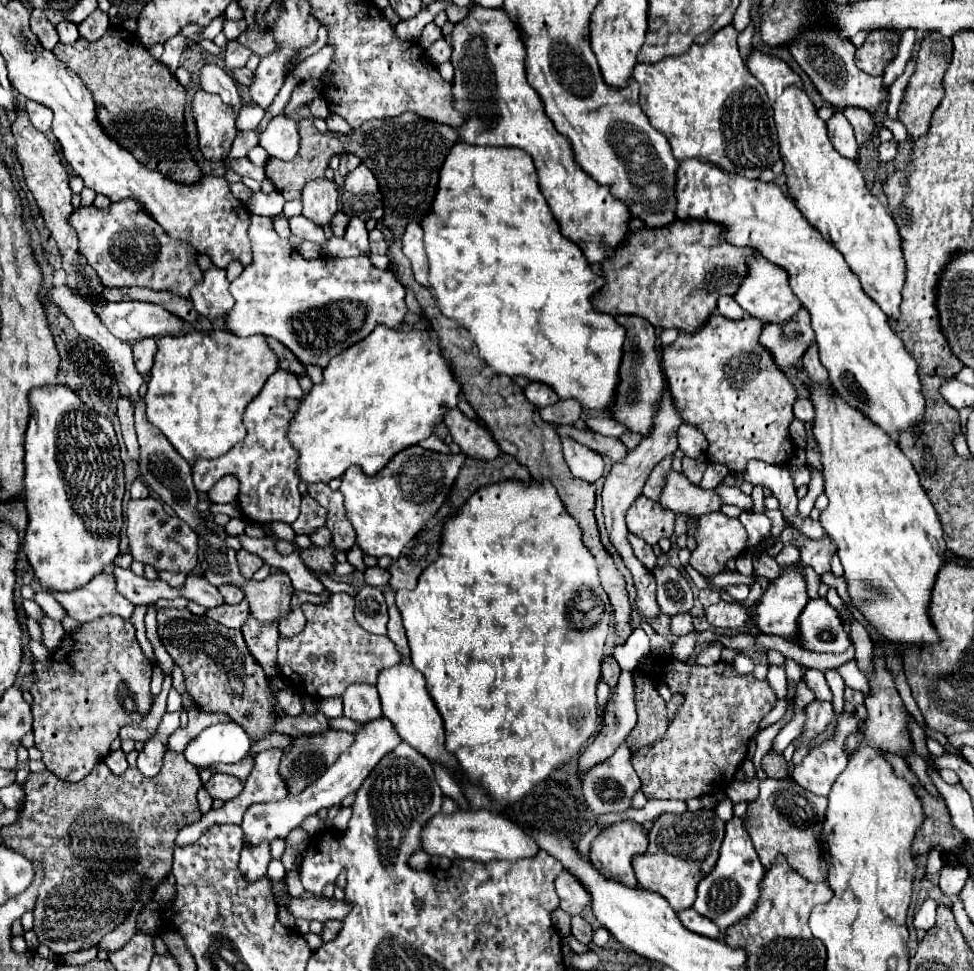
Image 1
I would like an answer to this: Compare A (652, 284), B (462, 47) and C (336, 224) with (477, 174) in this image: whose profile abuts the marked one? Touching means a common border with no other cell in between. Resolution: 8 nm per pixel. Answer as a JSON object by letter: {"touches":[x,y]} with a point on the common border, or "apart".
{"A":{"touches":[594,295]},"B":{"touches":[539,189]},"C":"apart"}

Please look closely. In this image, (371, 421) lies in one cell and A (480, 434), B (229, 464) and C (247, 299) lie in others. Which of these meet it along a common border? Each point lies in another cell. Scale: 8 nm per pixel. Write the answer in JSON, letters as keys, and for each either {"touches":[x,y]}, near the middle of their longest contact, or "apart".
{"A":{"touches":[447,412]},"B":{"touches":[294,448]},"C":{"touches":[362,340]}}

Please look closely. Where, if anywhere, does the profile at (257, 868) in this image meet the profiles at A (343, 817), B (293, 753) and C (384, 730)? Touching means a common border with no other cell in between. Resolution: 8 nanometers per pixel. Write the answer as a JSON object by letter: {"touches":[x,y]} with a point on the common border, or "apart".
{"A":"apart","B":"apart","C":{"touches":[256,845]}}

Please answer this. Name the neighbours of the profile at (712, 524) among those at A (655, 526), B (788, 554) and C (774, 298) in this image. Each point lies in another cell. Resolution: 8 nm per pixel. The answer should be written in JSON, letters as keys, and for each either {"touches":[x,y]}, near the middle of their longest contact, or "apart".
{"A":"apart","B":"apart","C":"apart"}

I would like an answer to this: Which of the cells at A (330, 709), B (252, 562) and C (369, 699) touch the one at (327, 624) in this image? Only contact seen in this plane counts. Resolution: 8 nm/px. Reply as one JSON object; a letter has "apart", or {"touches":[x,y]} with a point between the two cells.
{"A":{"touches":[330,696]},"B":"apart","C":{"touches":[357,681]}}

